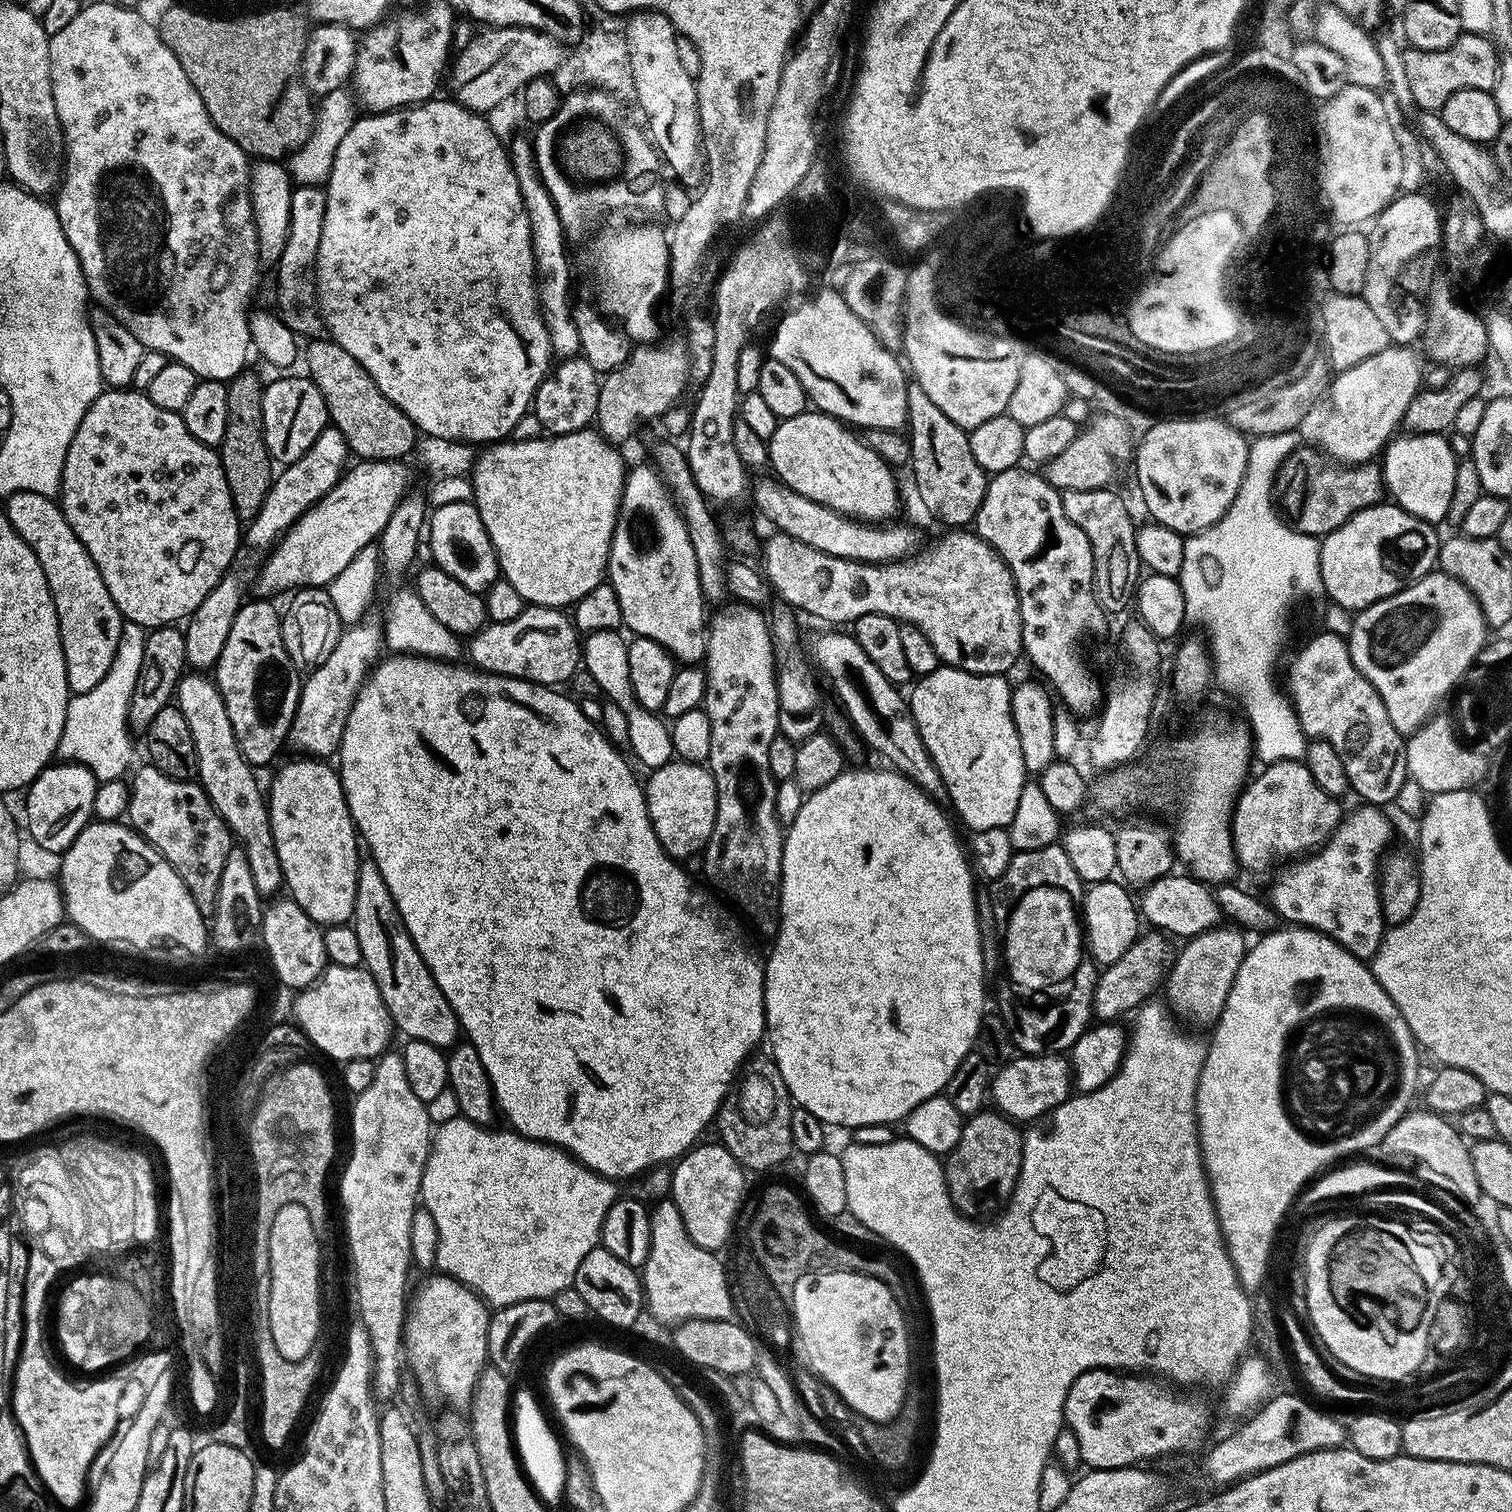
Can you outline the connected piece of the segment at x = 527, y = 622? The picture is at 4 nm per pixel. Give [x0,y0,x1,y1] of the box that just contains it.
[466,607,582,686]

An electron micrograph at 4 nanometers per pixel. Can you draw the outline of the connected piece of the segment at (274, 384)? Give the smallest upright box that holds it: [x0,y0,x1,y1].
[261,374,330,466]

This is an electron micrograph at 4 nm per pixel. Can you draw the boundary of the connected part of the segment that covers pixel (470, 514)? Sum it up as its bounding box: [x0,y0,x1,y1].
[426,500,501,594]

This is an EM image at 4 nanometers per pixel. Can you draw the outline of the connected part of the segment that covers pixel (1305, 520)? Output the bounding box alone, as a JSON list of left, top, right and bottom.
[1278,446,1386,538]

